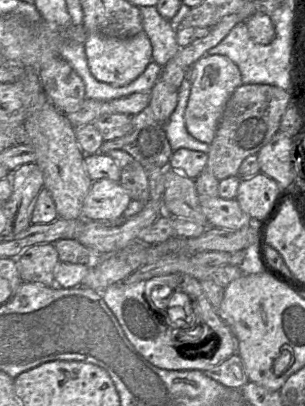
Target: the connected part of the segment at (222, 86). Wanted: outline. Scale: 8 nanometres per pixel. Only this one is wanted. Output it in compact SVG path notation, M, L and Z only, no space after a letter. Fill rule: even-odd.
M204 55L189 69L191 91L185 110L185 124L196 140L211 144L225 106L237 87L242 85L238 66L223 55Z

